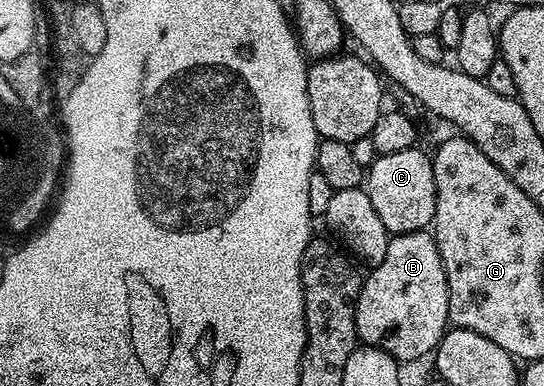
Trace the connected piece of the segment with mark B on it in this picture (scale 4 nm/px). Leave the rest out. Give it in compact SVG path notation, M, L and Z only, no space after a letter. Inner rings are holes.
M427 231L394 234L385 259L370 272L355 304L356 338L363 345L387 352L399 363L434 354L449 328L449 291L434 236Z

